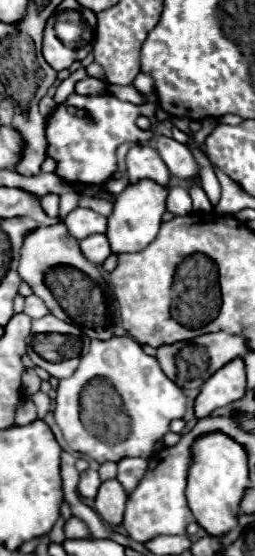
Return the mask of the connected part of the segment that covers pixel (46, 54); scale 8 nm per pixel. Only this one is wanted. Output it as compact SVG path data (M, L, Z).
M53 18L47 22L45 30L43 30L43 48L41 48L41 54L45 58L45 62L55 68L57 72L59 70L65 70L69 68L75 60L83 60L93 48L93 42L85 44L83 48L75 50L75 48L67 48L57 36L55 36L55 30L53 30Z

